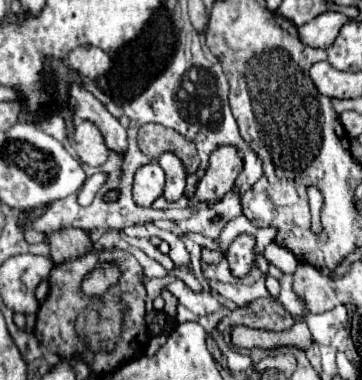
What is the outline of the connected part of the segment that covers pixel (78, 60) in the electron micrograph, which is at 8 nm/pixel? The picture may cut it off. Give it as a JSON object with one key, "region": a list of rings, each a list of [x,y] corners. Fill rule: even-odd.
{"region":[[[86,44],[86,46],[74,48],[68,56],[68,62],[70,62],[70,68],[76,70],[78,74],[88,76],[88,78],[98,78],[110,68],[112,60],[104,50]]]}

